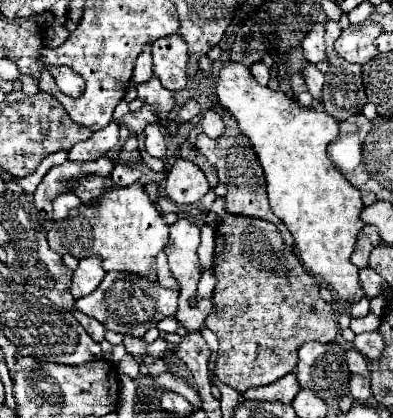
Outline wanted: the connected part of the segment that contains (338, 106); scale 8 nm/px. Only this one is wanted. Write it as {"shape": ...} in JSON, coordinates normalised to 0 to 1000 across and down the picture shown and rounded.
{"shape":[[[830,50],[830,127],[840,141],[840,165],[830,175],[824,199],[824,266],[855,280],[860,289],[885,285],[921,266],[936,246],[926,203],[921,203],[921,165],[911,156],[880,151],[870,136],[850,127],[850,98],[865,84],[865,50]]]}

